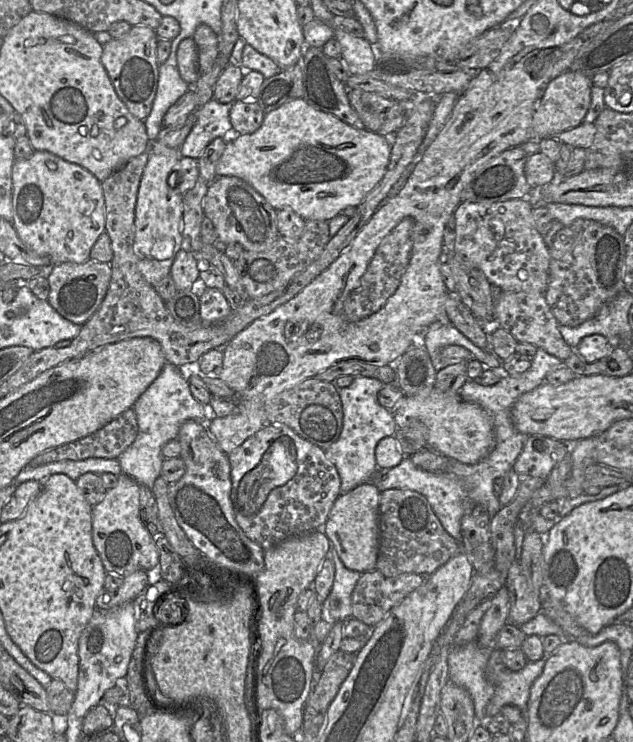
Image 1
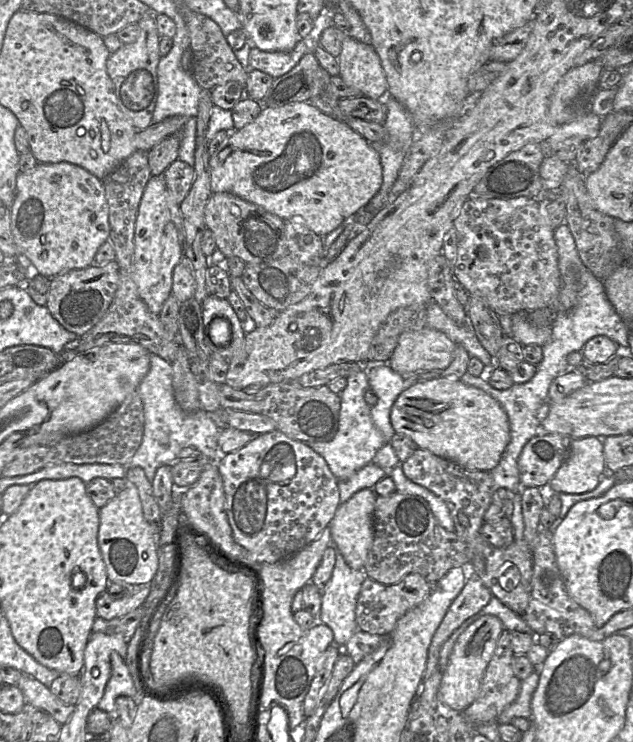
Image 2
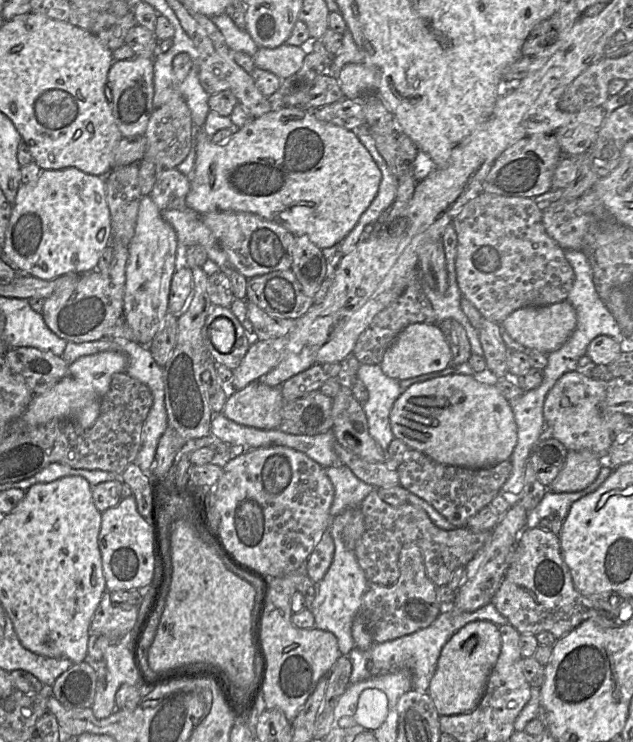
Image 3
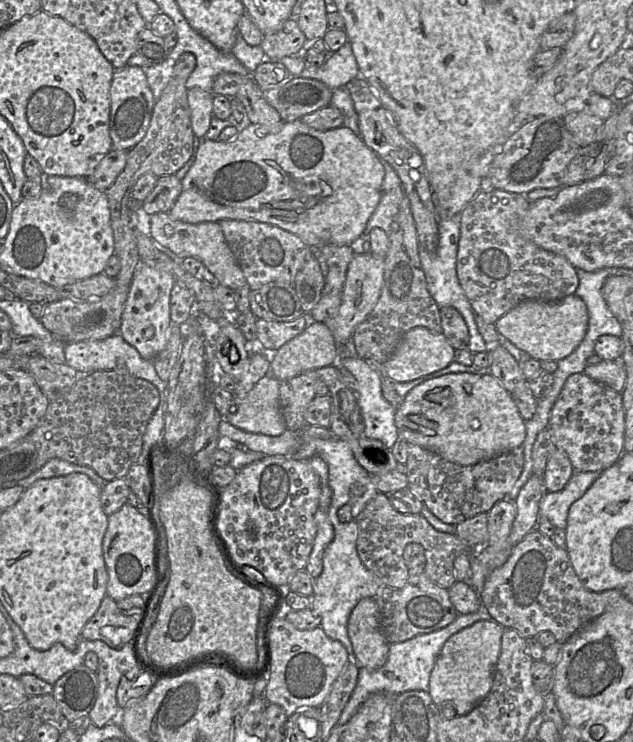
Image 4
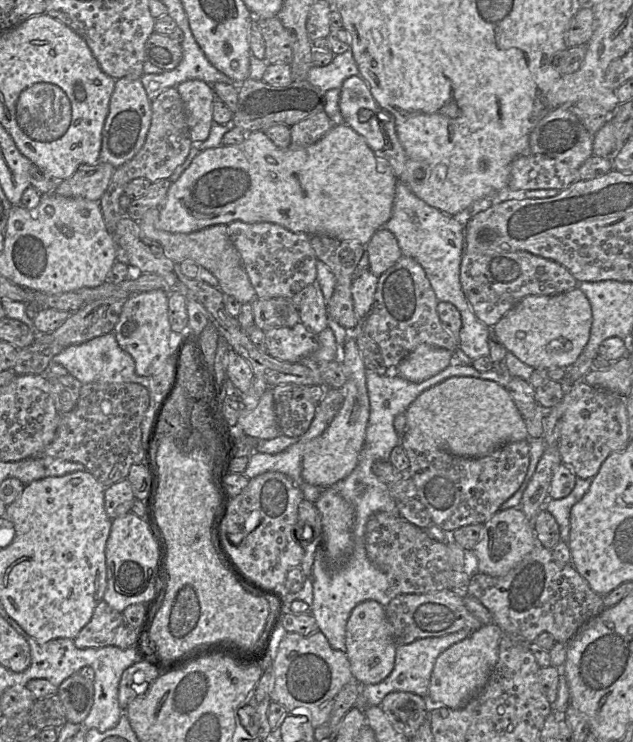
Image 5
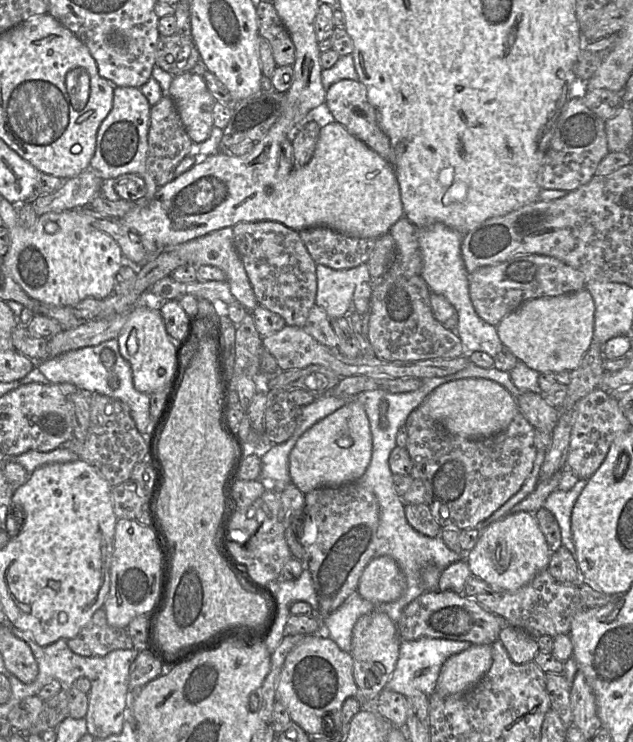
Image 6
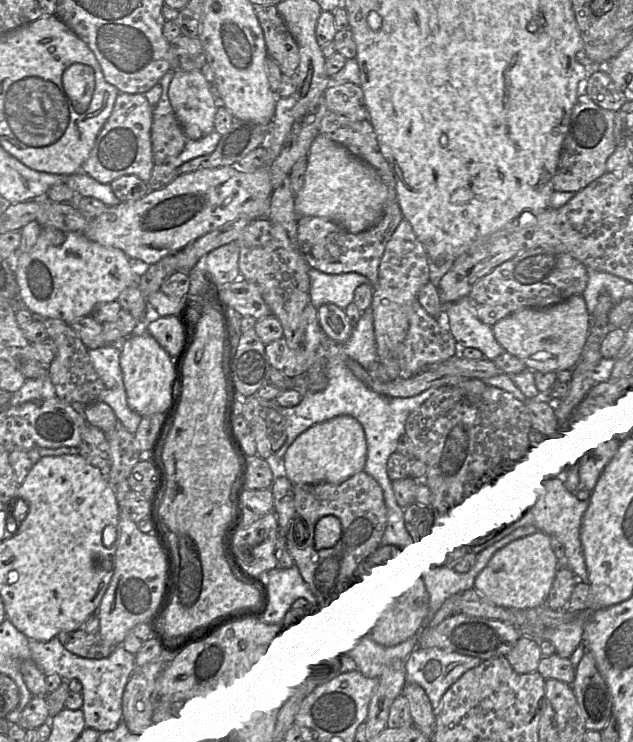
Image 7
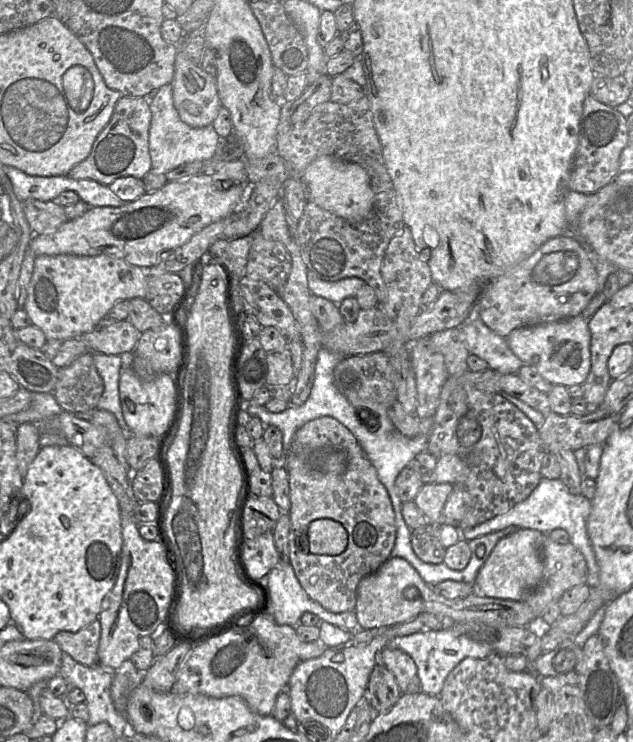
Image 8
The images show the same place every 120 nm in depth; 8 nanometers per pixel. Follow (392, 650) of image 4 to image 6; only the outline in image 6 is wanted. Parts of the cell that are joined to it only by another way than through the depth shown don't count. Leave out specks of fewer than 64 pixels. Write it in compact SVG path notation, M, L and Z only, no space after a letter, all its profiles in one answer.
M420 638L413 641L401 641L399 656L389 681L384 689L398 692L404 696L424 694L428 697L436 691L436 683L444 662L452 655L469 649L472 643L446 639Z

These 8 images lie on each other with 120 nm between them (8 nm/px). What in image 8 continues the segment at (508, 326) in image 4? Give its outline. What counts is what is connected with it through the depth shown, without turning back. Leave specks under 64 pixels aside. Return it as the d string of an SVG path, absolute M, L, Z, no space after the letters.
M581 314L563 320L519 327L504 338L524 365L533 367L553 385L582 385L588 377L591 368L591 333L588 320Z

